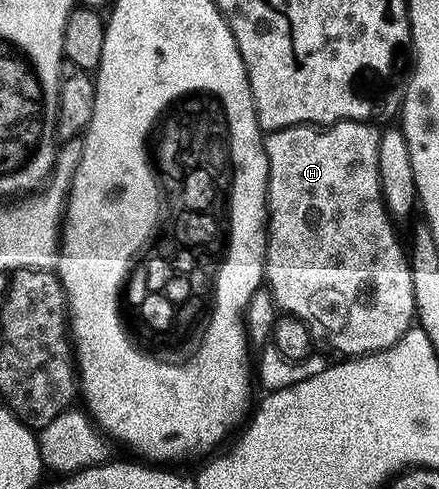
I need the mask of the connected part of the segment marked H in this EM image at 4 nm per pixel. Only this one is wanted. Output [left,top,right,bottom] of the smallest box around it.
[264,121,416,359]

